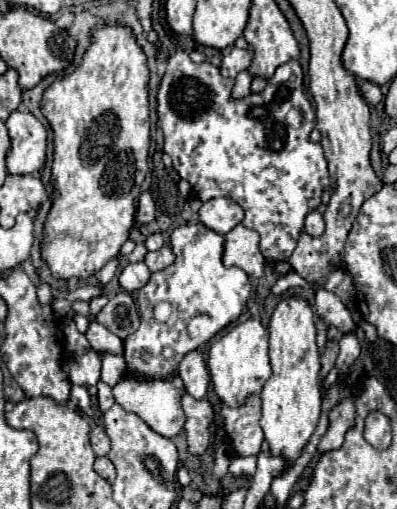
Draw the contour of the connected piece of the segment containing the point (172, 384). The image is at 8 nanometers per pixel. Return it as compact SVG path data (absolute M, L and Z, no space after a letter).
M127 370L127 376L123 376L115 386L113 386L113 396L115 402L129 412L135 412L141 420L149 424L151 430L165 438L173 438L183 430L185 424L185 414L181 410L181 394L187 394L181 376L173 372L169 378L139 378L133 372Z

